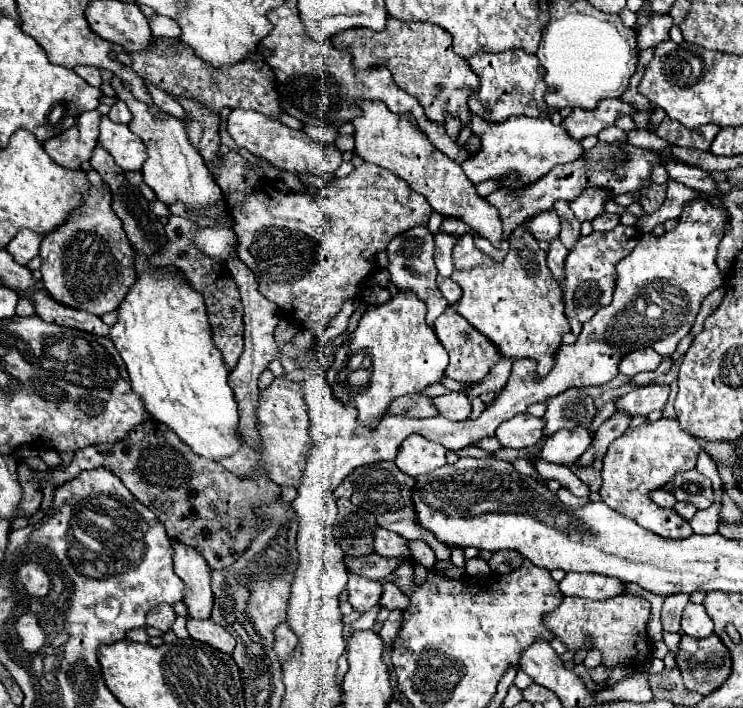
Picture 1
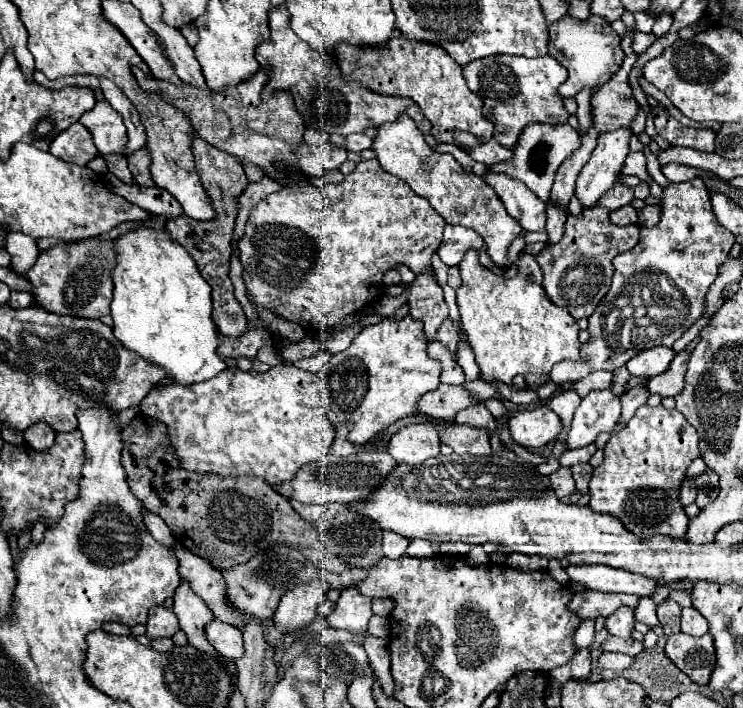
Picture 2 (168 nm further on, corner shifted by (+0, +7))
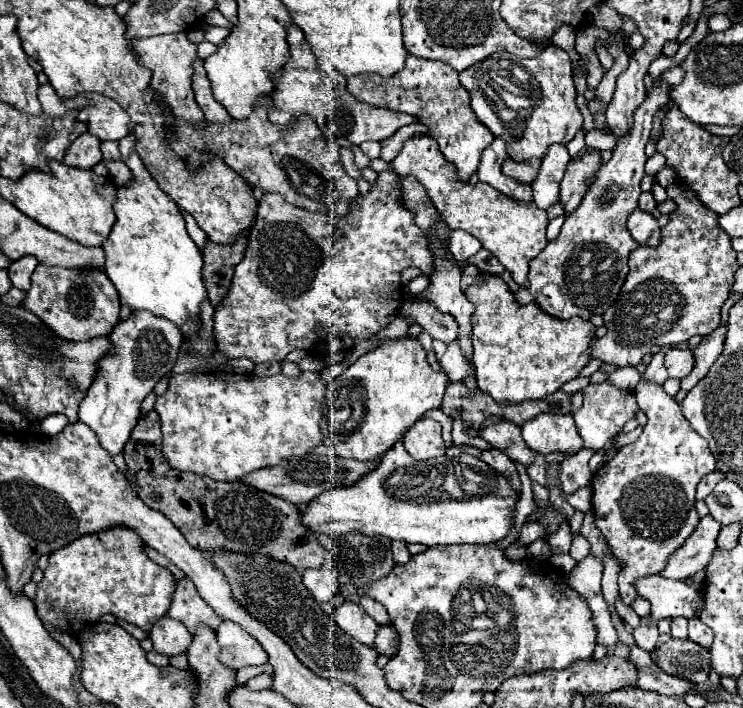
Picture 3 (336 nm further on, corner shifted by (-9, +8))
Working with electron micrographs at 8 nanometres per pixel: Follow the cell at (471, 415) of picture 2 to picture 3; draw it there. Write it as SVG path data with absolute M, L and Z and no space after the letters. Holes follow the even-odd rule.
M502 420L502 422L492 422L488 426L480 428L480 436L492 444L494 448L500 448L504 454L508 454L512 460L518 460L522 464L530 464L534 460L534 452L524 444L520 426Z

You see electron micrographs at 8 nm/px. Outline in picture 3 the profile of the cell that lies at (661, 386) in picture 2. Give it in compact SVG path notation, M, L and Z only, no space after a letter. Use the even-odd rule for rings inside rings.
M724 326L716 328L710 336L706 336L694 348L694 368L686 378L680 380L680 388L684 392L688 392L696 382L700 382L708 374L708 368L714 364L714 360L720 356L722 346L724 346L724 332L726 332Z

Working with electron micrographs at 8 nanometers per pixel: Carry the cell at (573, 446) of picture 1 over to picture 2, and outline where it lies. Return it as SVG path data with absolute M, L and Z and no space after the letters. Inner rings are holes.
M591 391L587 397L583 397L581 405L575 411L569 431L569 449L595 443L597 435L603 431L611 433L619 417L621 401L613 391Z

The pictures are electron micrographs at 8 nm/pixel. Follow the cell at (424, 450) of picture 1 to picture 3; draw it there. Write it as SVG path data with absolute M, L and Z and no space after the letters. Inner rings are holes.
M418 420L404 436L404 448L414 460L430 460L442 456L446 444L442 440L442 426L436 420Z

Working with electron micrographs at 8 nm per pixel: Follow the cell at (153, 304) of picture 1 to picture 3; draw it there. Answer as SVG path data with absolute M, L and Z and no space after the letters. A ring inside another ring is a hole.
M128 134L124 140L120 140L120 152L122 152L122 162L132 170L134 182L130 186L118 188L118 200L114 204L116 212L116 224L108 236L108 240L102 244L106 252L106 274L114 282L120 302L126 304L132 312L148 310L154 316L166 318L174 322L178 328L184 326L188 320L200 322L200 306L208 298L204 280L202 280L202 254L198 246L192 242L192 238L186 232L184 226L184 216L178 210L176 202L172 202L160 188L158 184L150 178L150 172L144 168L138 152L136 152L136 136Z

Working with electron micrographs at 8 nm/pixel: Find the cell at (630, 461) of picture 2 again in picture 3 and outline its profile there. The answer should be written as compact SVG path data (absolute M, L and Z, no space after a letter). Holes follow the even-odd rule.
M642 378L634 394L640 410L648 416L644 432L636 442L620 448L592 478L596 526L604 534L614 556L624 564L618 584L620 600L626 606L632 606L636 600L632 580L636 580L636 576L658 574L668 562L668 556L676 552L696 528L700 520L694 506L696 484L704 474L716 468L716 458L712 456L708 442L690 428L680 404L676 404L662 386Z

